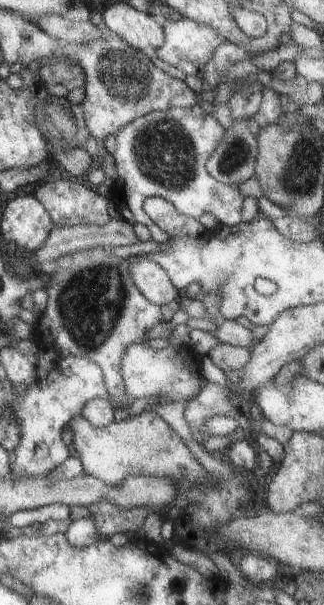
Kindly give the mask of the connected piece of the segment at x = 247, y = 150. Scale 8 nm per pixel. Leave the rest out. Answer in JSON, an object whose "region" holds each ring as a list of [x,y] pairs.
{"region":[[[233,121],[205,163],[207,173],[223,185],[241,185],[255,175],[257,137],[249,133],[247,121]]]}

